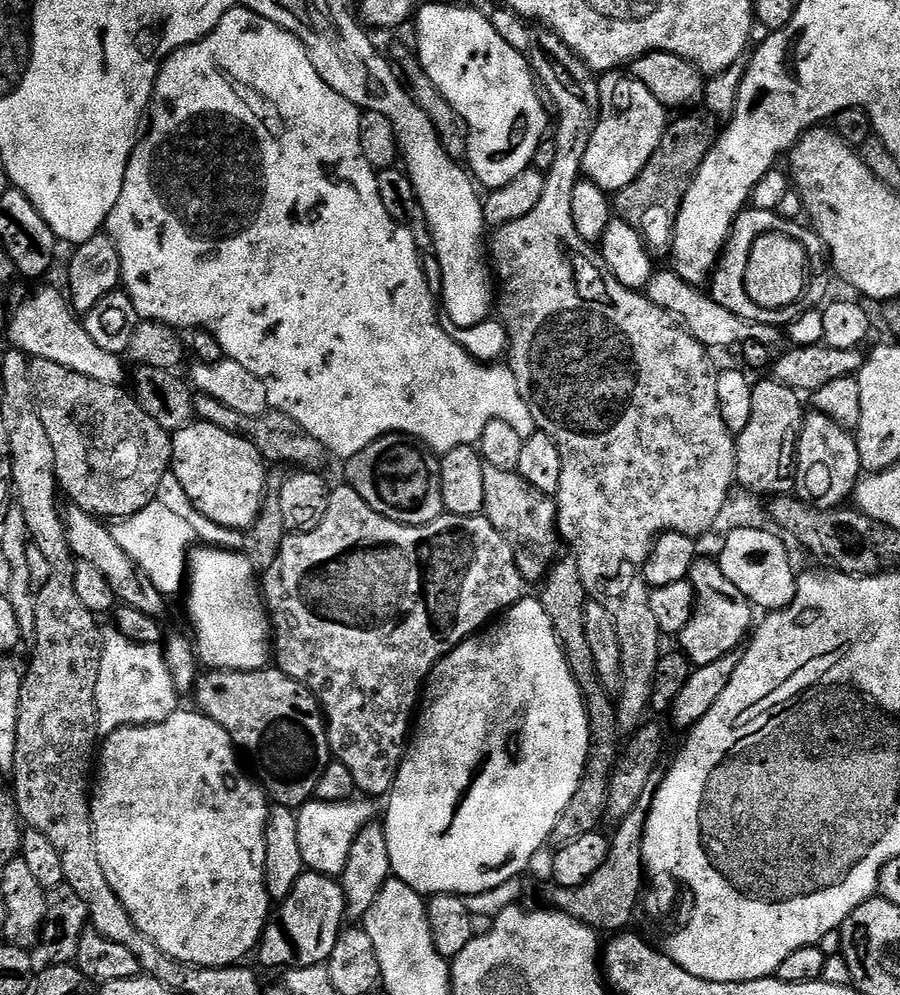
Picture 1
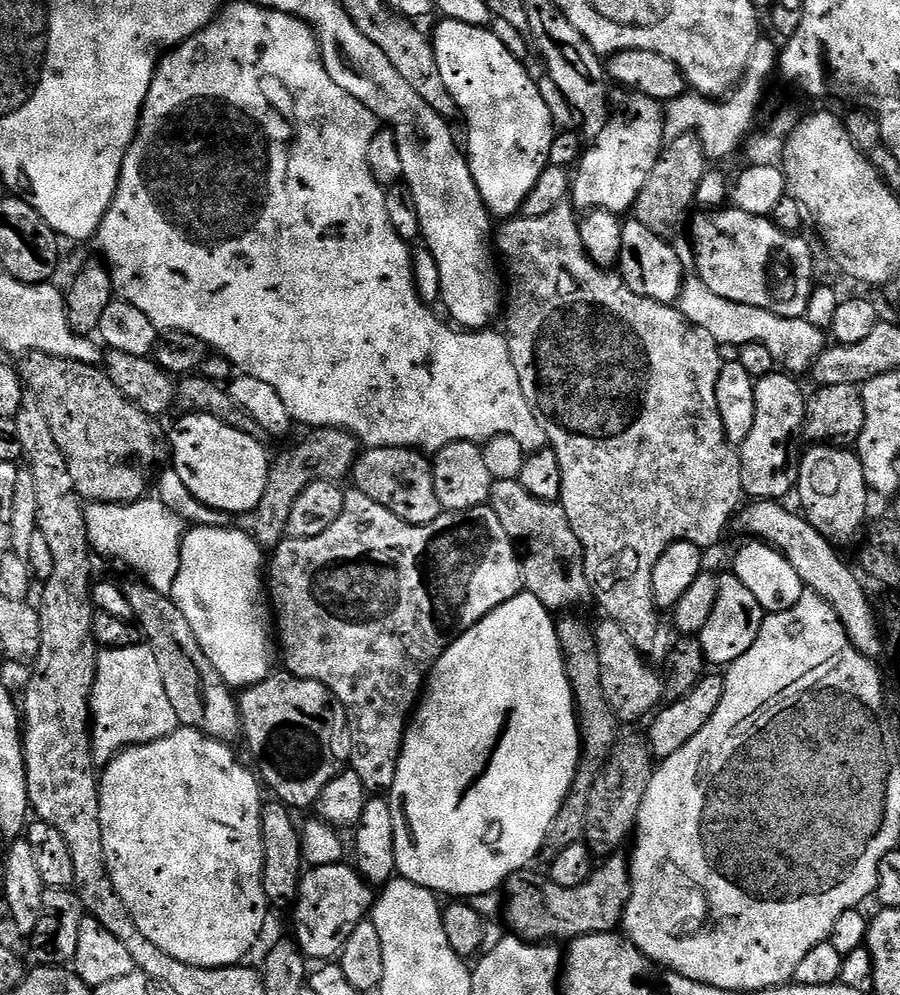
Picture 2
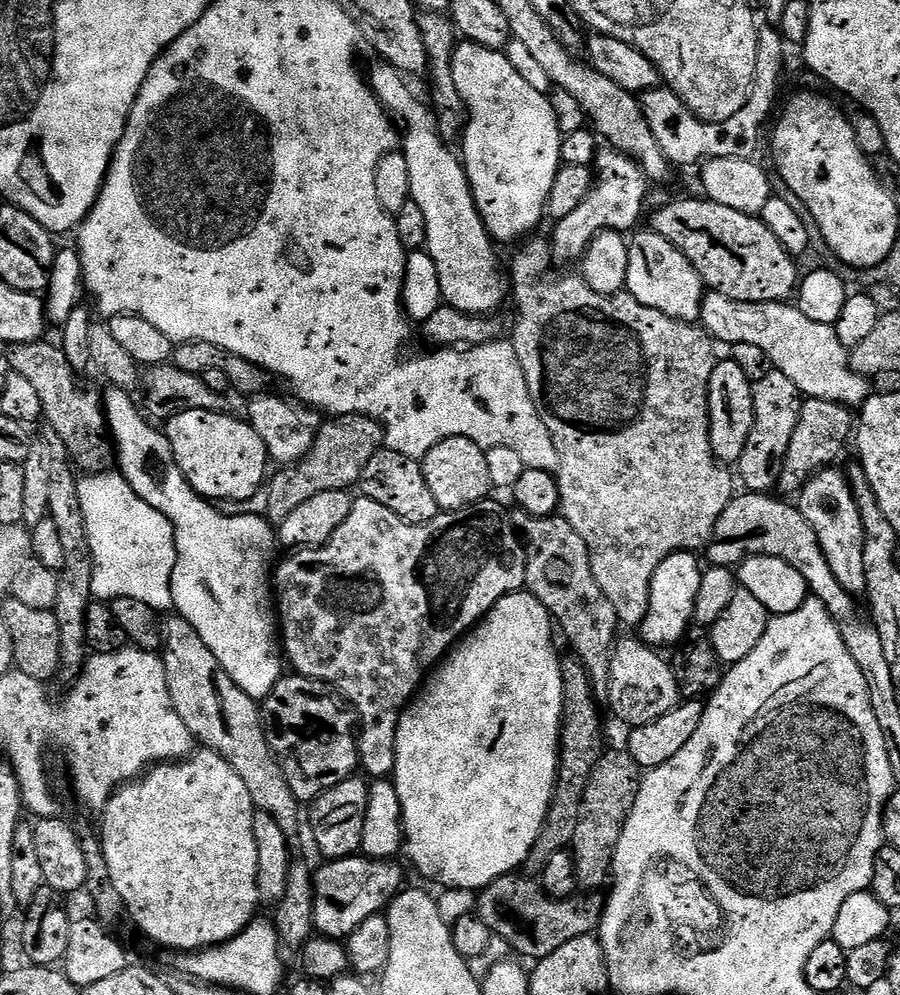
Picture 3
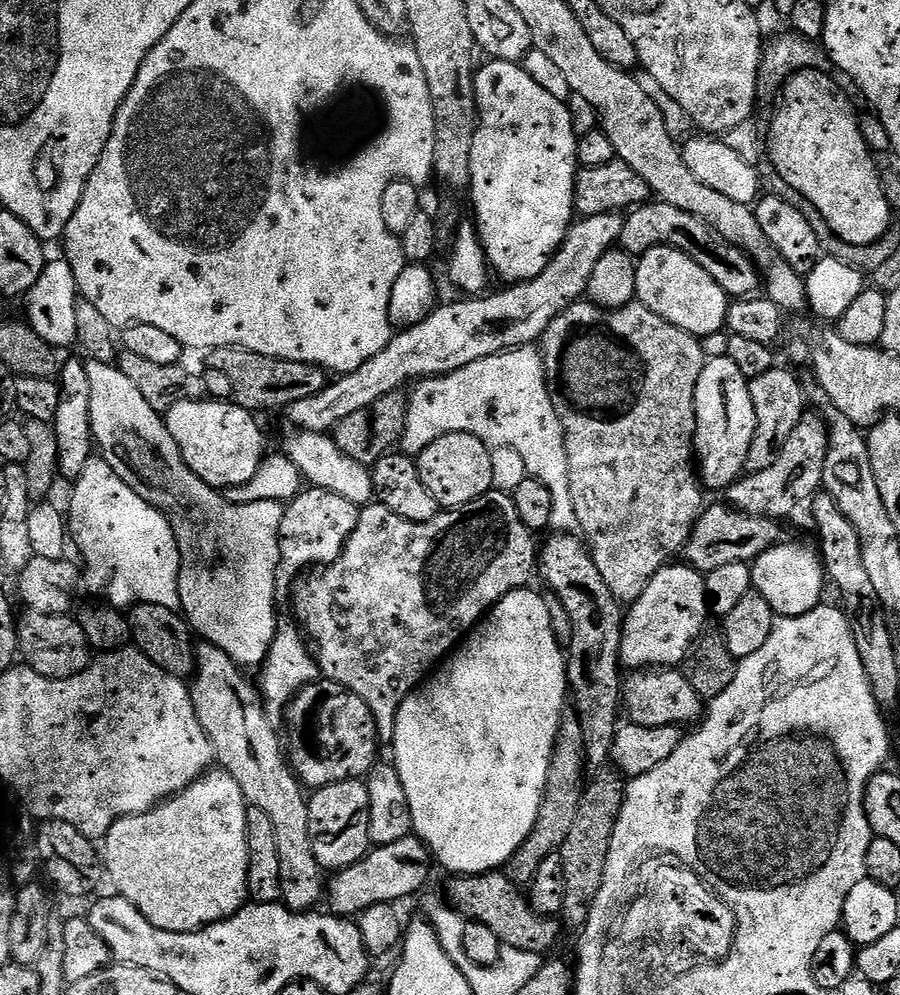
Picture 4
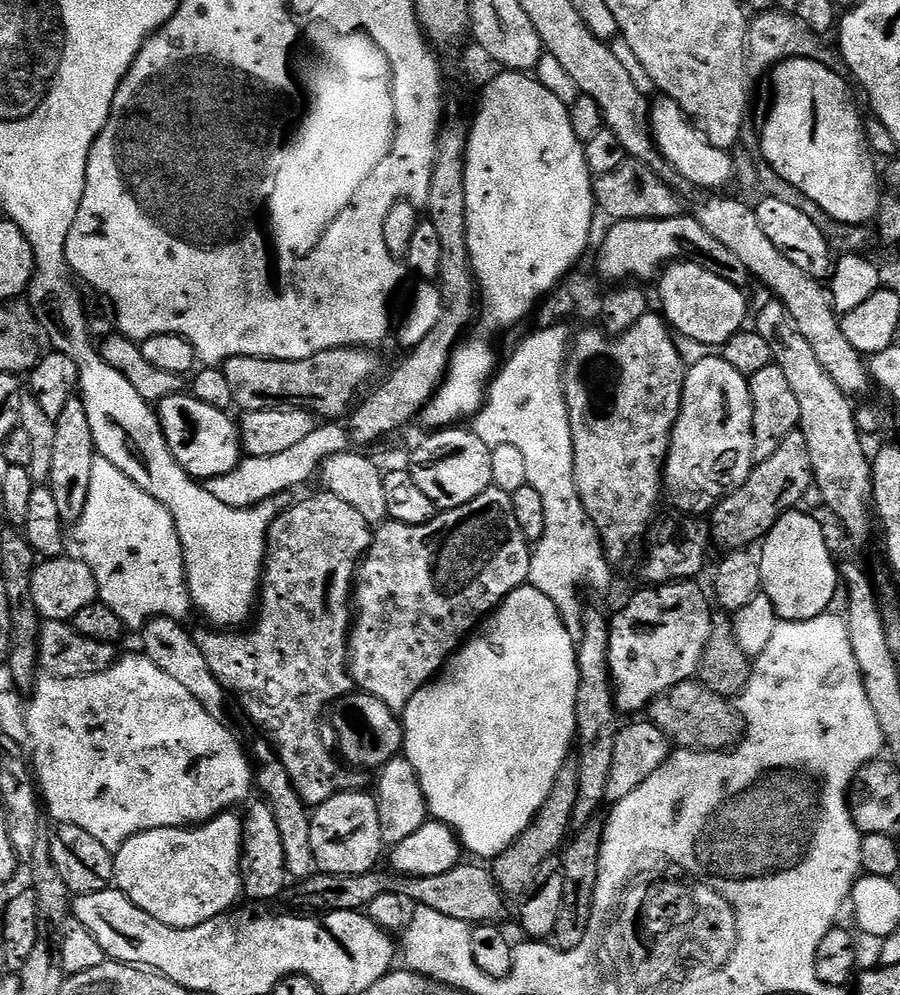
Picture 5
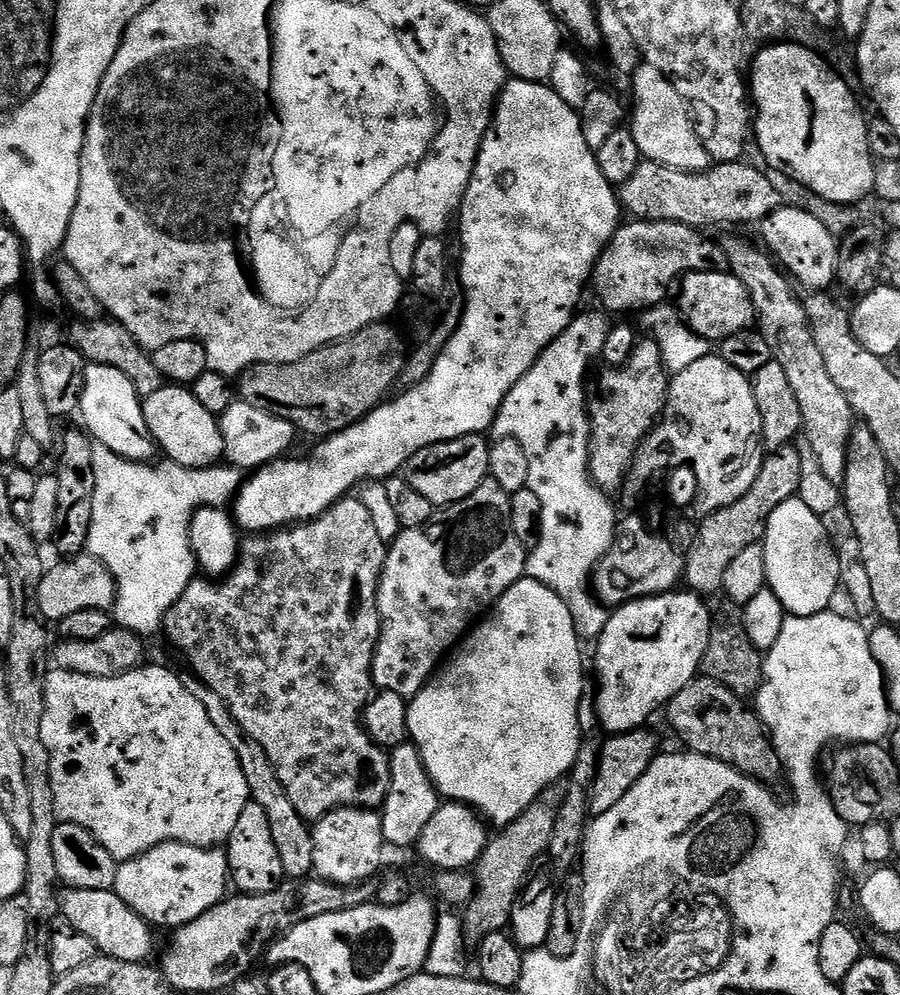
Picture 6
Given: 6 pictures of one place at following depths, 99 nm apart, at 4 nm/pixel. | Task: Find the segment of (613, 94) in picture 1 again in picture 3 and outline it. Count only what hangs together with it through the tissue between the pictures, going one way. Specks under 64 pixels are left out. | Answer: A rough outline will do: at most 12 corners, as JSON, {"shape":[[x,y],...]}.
{"shape":[[601,151],[584,201],[555,221],[553,261],[628,234],[650,196],[643,170]]}

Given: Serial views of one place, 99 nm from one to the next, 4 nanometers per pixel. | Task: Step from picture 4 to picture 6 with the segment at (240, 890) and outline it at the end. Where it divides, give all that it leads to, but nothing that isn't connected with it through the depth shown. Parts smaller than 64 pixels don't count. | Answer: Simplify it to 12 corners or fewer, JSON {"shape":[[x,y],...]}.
{"shape":[[159,844],[116,869],[114,891],[175,930],[225,899],[219,847]]}

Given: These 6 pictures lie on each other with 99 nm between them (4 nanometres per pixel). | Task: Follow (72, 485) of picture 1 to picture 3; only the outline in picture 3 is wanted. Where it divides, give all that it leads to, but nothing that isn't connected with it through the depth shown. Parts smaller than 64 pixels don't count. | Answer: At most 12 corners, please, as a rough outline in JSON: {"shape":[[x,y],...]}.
{"shape":[[7,349],[13,373],[81,473],[111,469],[104,398],[80,385],[64,349]]}

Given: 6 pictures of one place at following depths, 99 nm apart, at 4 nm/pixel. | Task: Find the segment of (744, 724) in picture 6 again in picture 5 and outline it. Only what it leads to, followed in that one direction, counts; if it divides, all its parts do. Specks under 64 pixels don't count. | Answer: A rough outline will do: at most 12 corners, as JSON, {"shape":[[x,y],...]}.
{"shape":[[699,679],[646,709],[677,749],[718,752],[742,736],[737,709]]}

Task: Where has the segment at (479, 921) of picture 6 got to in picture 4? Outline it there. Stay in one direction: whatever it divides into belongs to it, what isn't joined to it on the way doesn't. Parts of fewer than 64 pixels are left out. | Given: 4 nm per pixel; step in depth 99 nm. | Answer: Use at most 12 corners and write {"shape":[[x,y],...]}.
{"shape":[[560,718],[530,834],[502,869],[531,884],[574,826],[586,783],[582,726]]}

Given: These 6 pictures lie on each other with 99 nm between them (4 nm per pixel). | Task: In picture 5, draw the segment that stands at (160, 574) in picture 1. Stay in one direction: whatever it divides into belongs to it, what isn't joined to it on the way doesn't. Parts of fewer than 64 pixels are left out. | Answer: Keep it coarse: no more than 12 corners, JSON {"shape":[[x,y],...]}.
{"shape":[[97,454],[75,525],[125,629],[190,612],[174,518]]}

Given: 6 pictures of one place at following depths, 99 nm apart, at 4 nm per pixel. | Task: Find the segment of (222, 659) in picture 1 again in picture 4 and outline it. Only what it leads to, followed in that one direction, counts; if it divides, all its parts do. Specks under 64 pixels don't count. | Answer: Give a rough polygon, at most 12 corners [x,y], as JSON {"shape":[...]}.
{"shape":[[88,360],[92,439],[180,551],[180,608],[245,669],[278,627],[279,500],[231,504]]}

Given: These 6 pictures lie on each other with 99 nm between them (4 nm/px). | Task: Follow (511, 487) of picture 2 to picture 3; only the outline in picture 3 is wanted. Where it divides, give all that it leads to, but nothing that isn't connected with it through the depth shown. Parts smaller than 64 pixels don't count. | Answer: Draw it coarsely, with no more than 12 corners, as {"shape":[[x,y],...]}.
{"shape":[[559,514],[510,519],[524,582],[607,701],[621,623]]}

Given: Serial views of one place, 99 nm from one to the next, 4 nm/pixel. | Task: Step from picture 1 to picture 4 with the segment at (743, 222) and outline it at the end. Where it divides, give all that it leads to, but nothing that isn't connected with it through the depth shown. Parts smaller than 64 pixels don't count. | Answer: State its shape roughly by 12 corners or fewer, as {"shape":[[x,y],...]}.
{"shape":[[649,202],[624,216],[618,241],[643,254],[678,242],[729,297],[762,276],[694,214]]}

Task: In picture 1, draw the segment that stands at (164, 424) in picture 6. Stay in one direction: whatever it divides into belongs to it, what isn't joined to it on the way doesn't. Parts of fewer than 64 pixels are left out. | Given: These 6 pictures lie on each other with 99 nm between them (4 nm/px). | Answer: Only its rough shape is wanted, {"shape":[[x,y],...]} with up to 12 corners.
{"shape":[[203,422],[171,433],[188,500],[220,528],[260,517],[266,462]]}

